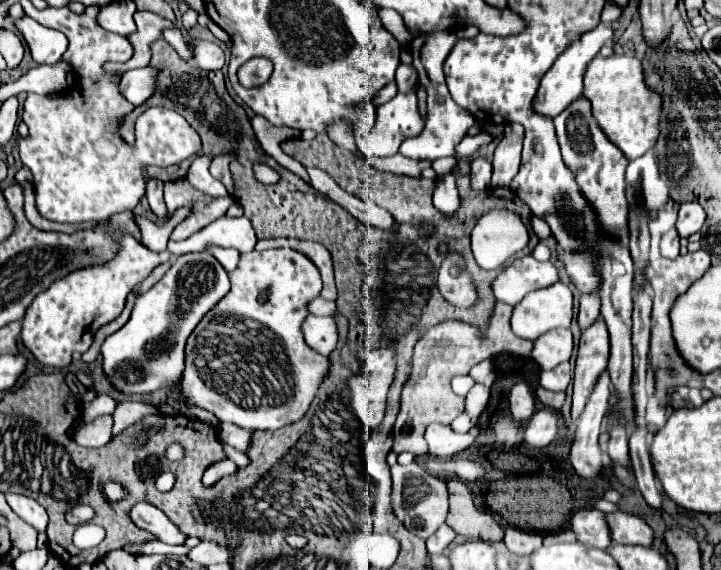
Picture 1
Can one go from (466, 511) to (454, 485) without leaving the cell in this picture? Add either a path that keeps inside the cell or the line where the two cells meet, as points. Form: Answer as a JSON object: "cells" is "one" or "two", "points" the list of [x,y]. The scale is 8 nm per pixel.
{"cells":"one","points":[[465,503]]}

